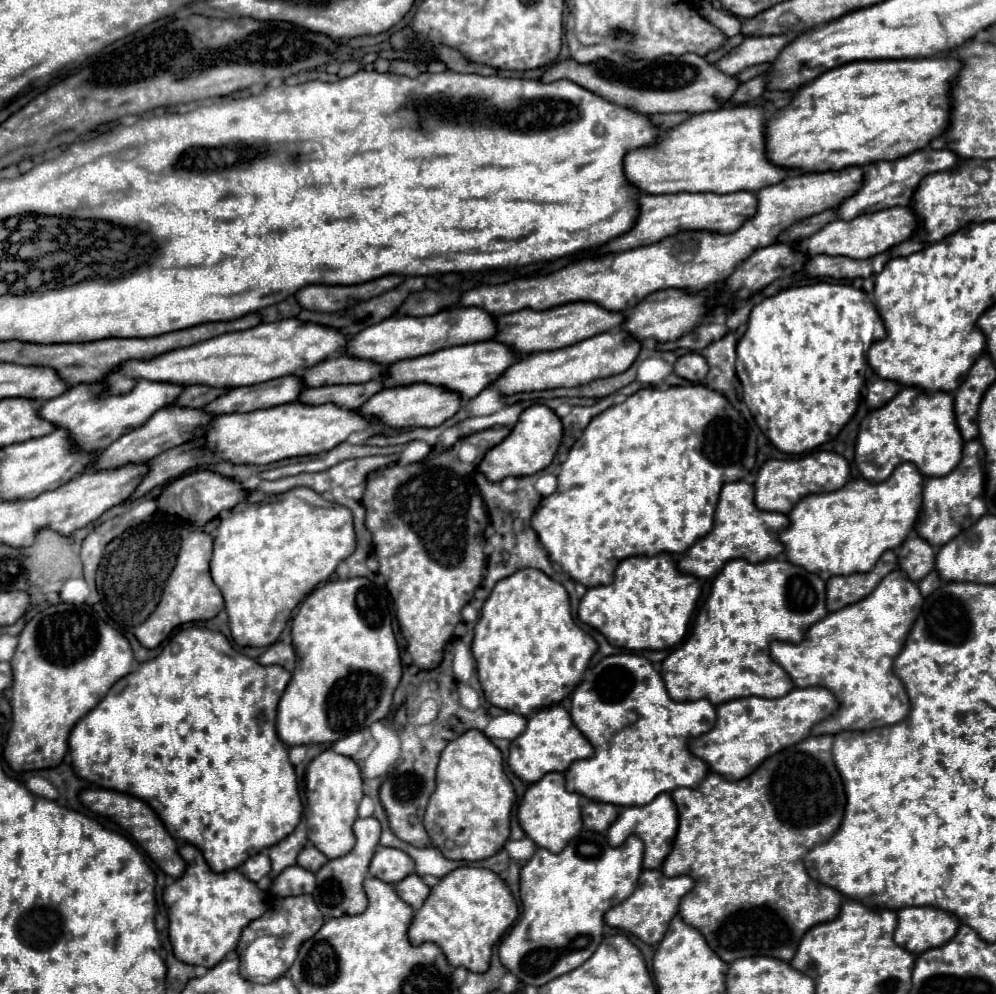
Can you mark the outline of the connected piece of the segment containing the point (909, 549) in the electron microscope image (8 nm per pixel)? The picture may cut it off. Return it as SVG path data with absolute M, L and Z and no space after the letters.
M918 536L908 538L896 550L896 556L898 556L900 570L904 570L912 582L920 582L926 574L934 570L934 550L926 540Z

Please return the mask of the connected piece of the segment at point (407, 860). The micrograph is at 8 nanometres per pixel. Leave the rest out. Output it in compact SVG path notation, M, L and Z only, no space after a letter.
M378 846L376 854L370 862L370 874L376 876L378 880L388 882L388 884L396 884L412 872L414 872L412 858L398 848Z

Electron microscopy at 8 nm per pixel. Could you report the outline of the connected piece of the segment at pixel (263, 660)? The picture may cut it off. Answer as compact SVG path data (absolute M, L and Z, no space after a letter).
M276 642L272 644L260 658L258 662L262 666L272 666L272 664L278 664L286 670L294 670L294 664L296 664L296 658L294 658L294 648L290 644L284 644L284 642Z

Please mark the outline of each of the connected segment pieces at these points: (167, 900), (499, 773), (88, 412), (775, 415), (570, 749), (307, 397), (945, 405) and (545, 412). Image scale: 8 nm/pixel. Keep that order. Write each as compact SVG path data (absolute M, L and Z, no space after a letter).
M182 844L178 852L182 858L198 858L198 862L190 862L186 872L164 890L164 904L170 920L170 944L180 962L212 968L224 960L226 954L236 950L242 928L266 912L266 894L240 870L222 874L212 872L202 852L192 844Z
M468 730L452 740L440 756L436 790L426 806L424 828L448 860L484 860L508 840L514 800L516 794L504 774L500 750L480 730Z
M140 378L136 380L134 388L126 394L104 396L106 392L104 382L76 384L68 388L68 392L64 392L62 396L46 400L40 408L40 416L44 420L54 422L60 428L66 428L82 450L102 450L102 448L108 448L108 444L112 444L120 436L124 436L124 432L130 432L132 428L140 428L140 424L144 424L144 420L148 420L152 412L158 412L166 404L172 404L180 396L182 390L184 386L180 384L150 382L150 380Z
M819 281L788 288L756 304L750 312L748 330L738 342L736 374L743 387L742 400L758 428L780 452L786 454L807 454L832 440L858 408L864 372L868 366L868 346L886 335L884 323L866 292L844 283Z
M550 706L538 710L528 718L526 730L510 742L510 770L524 782L534 784L548 772L564 772L574 760L590 758L594 754L592 744L584 738L584 734L572 724L570 714L562 706Z
M370 380L364 384L338 384L338 386L320 386L320 388L306 388L300 394L300 402L304 404L338 404L342 408L360 408L368 398L380 392L384 384L380 380Z
M902 388L884 408L868 412L868 416L862 420L858 442L856 442L856 468L868 482L888 480L894 468L900 466L902 462L912 462L926 478L946 476L960 462L962 446L964 440L960 436L960 430L956 428L954 398L948 392L936 392L930 396L920 388Z
M534 404L526 408L520 414L518 424L512 428L512 432L494 448L486 452L486 456L480 462L480 472L490 480L490 482L502 482L508 476L532 476L544 468L550 466L554 460L558 446L562 440L562 422L560 418L544 404Z

